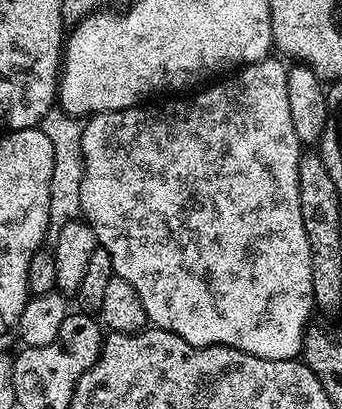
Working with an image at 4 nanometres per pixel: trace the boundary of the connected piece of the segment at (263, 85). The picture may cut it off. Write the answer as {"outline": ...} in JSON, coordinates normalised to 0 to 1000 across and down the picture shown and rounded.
{"outline":[[[798,142],[713,156],[702,169],[599,208],[614,213],[591,210],[591,222],[567,242],[506,237],[497,252],[471,252],[462,262],[404,257],[257,284],[243,308],[249,421],[237,526],[246,543],[269,555],[292,604],[325,619],[333,675],[371,687],[371,697],[406,716],[427,782],[450,802],[512,814],[573,848],[684,848],[760,878],[863,878],[883,866],[892,814],[909,790],[904,778],[921,763],[909,589],[898,589],[886,521],[874,521],[874,394],[886,355],[874,335],[863,335],[863,296],[851,296],[839,164],[819,154],[819,142]]]}

